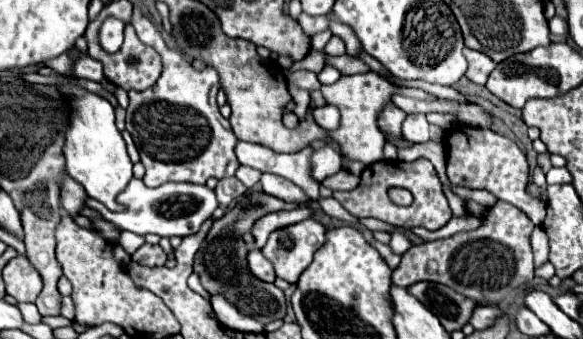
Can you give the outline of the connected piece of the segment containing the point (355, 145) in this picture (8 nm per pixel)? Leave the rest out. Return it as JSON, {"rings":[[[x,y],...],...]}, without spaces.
{"rings":[[[372,71],[362,73],[362,75],[350,75],[350,89],[348,89],[348,97],[346,97],[346,107],[340,107],[342,109],[342,123],[336,131],[330,131],[334,141],[338,141],[342,155],[346,155],[348,159],[362,161],[364,165],[372,165],[372,163],[384,159],[382,149],[384,149],[386,139],[384,139],[382,131],[376,127],[376,123],[378,123],[380,111],[386,107],[386,103],[392,101],[394,95],[414,97],[414,89],[396,87],[390,81],[386,81],[382,75],[372,73]]]}

